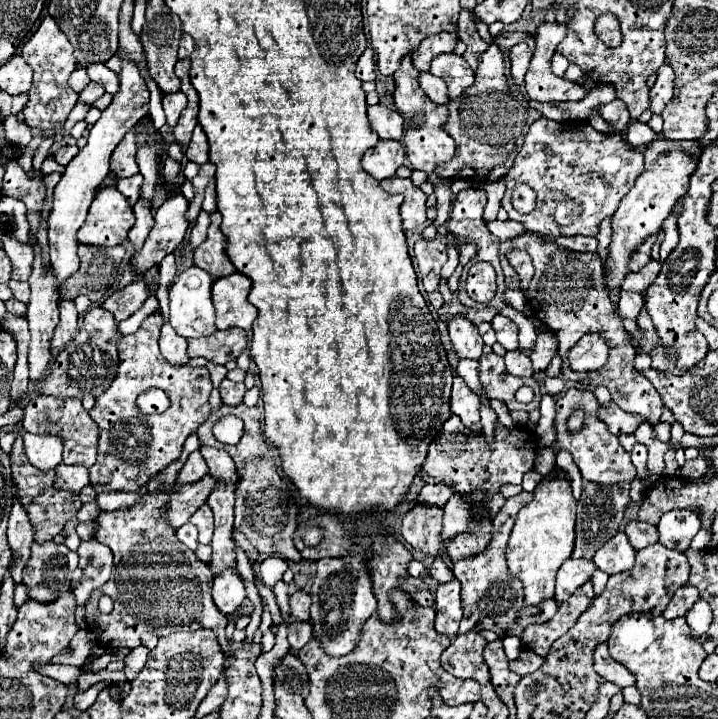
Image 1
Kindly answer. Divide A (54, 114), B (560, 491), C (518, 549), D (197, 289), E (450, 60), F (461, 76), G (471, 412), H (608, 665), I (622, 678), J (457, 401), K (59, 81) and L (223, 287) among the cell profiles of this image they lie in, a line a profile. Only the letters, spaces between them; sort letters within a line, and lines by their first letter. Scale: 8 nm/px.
A K
B C
D
E F
G J
H I
L

